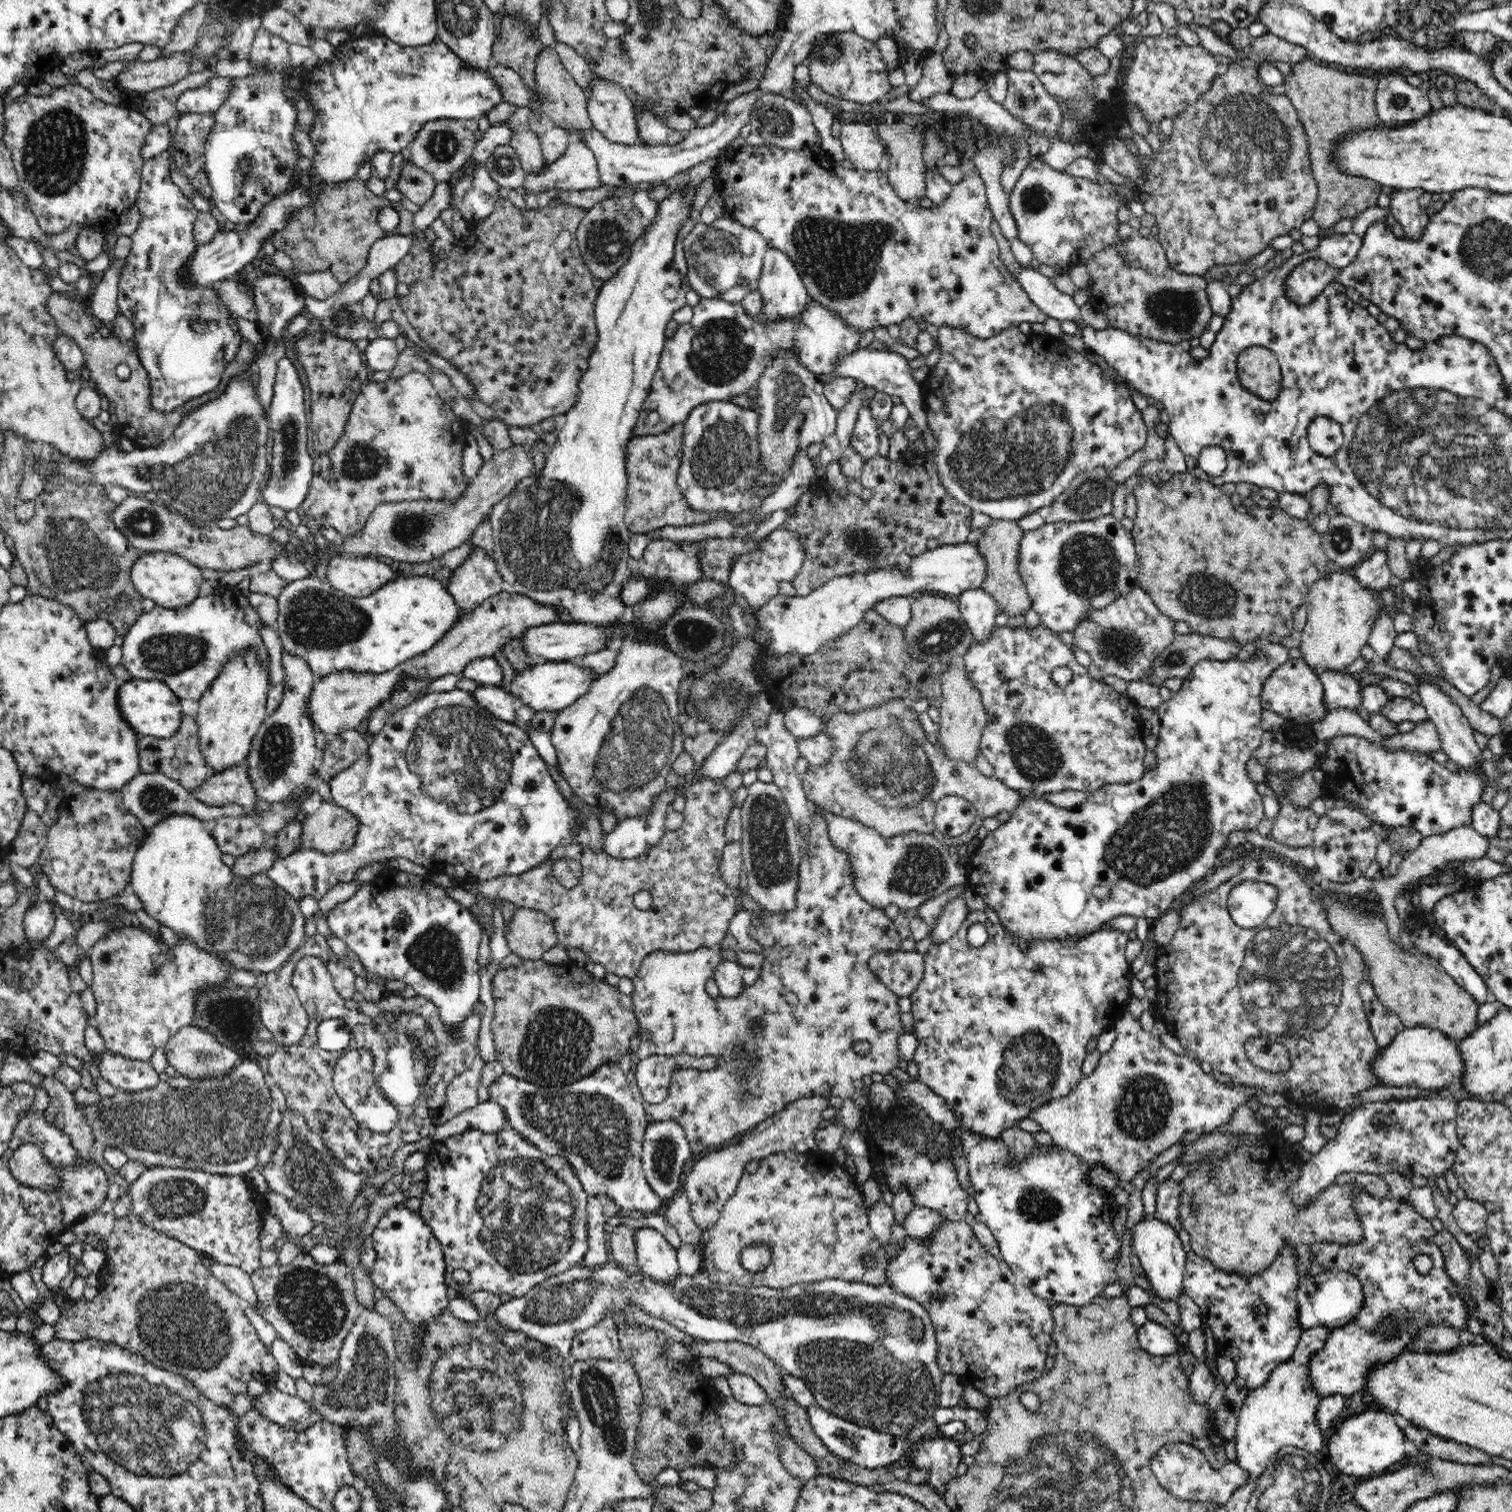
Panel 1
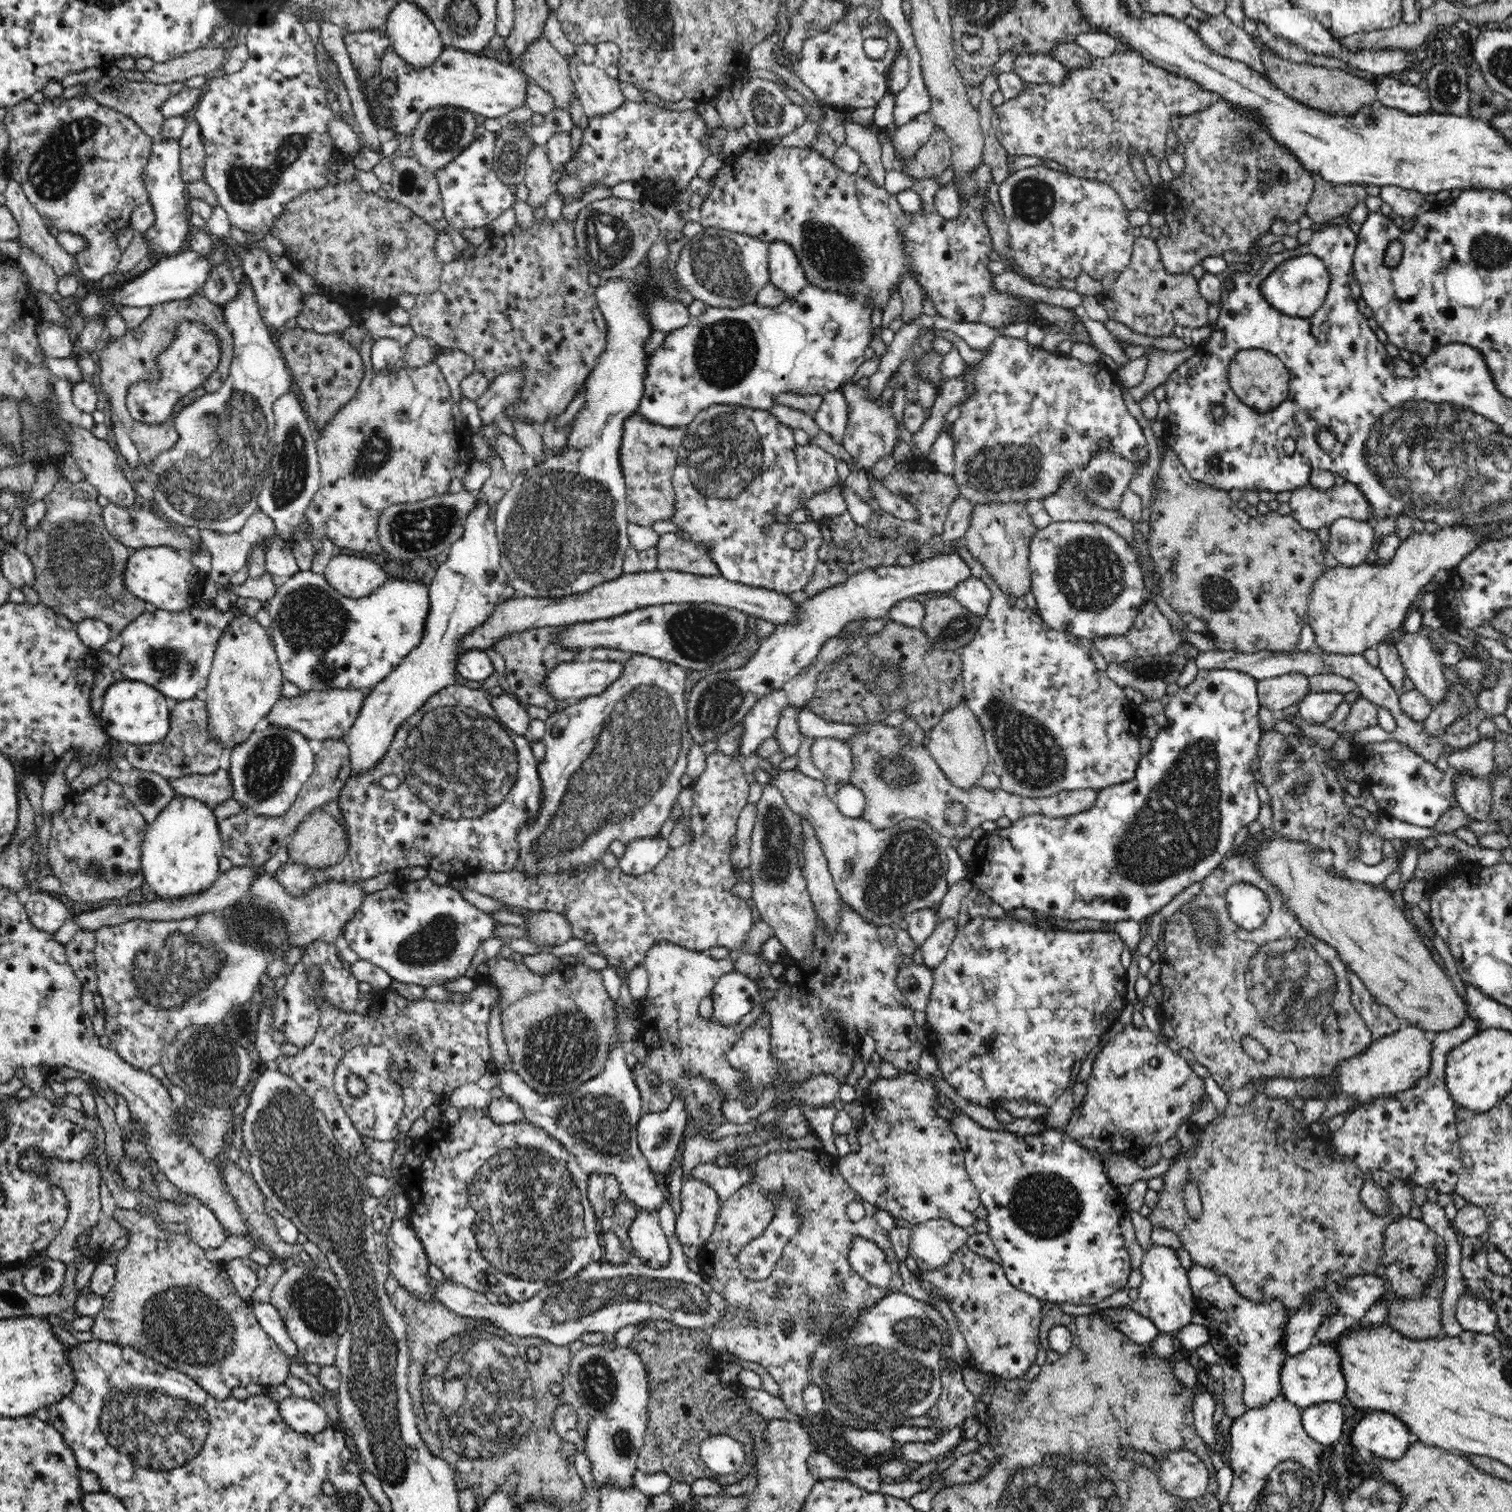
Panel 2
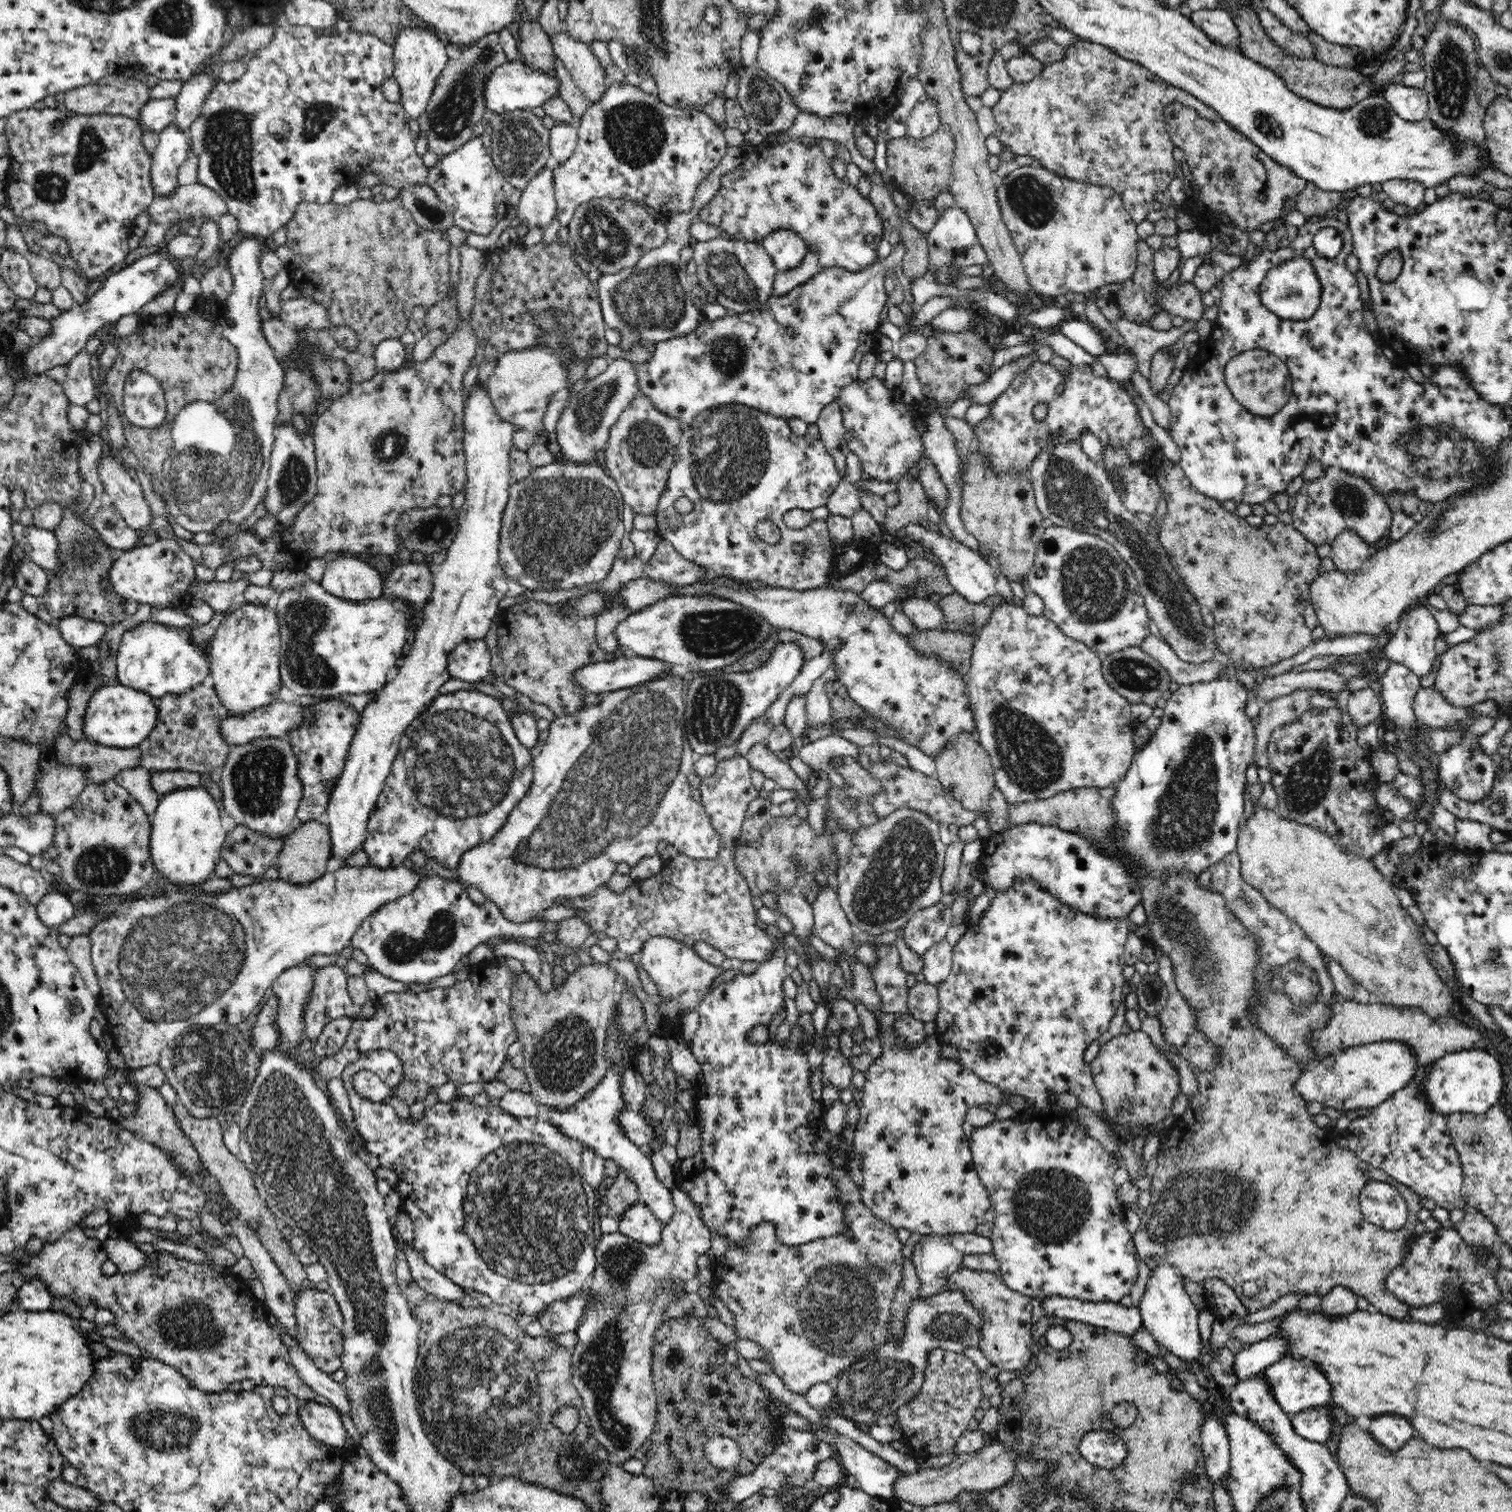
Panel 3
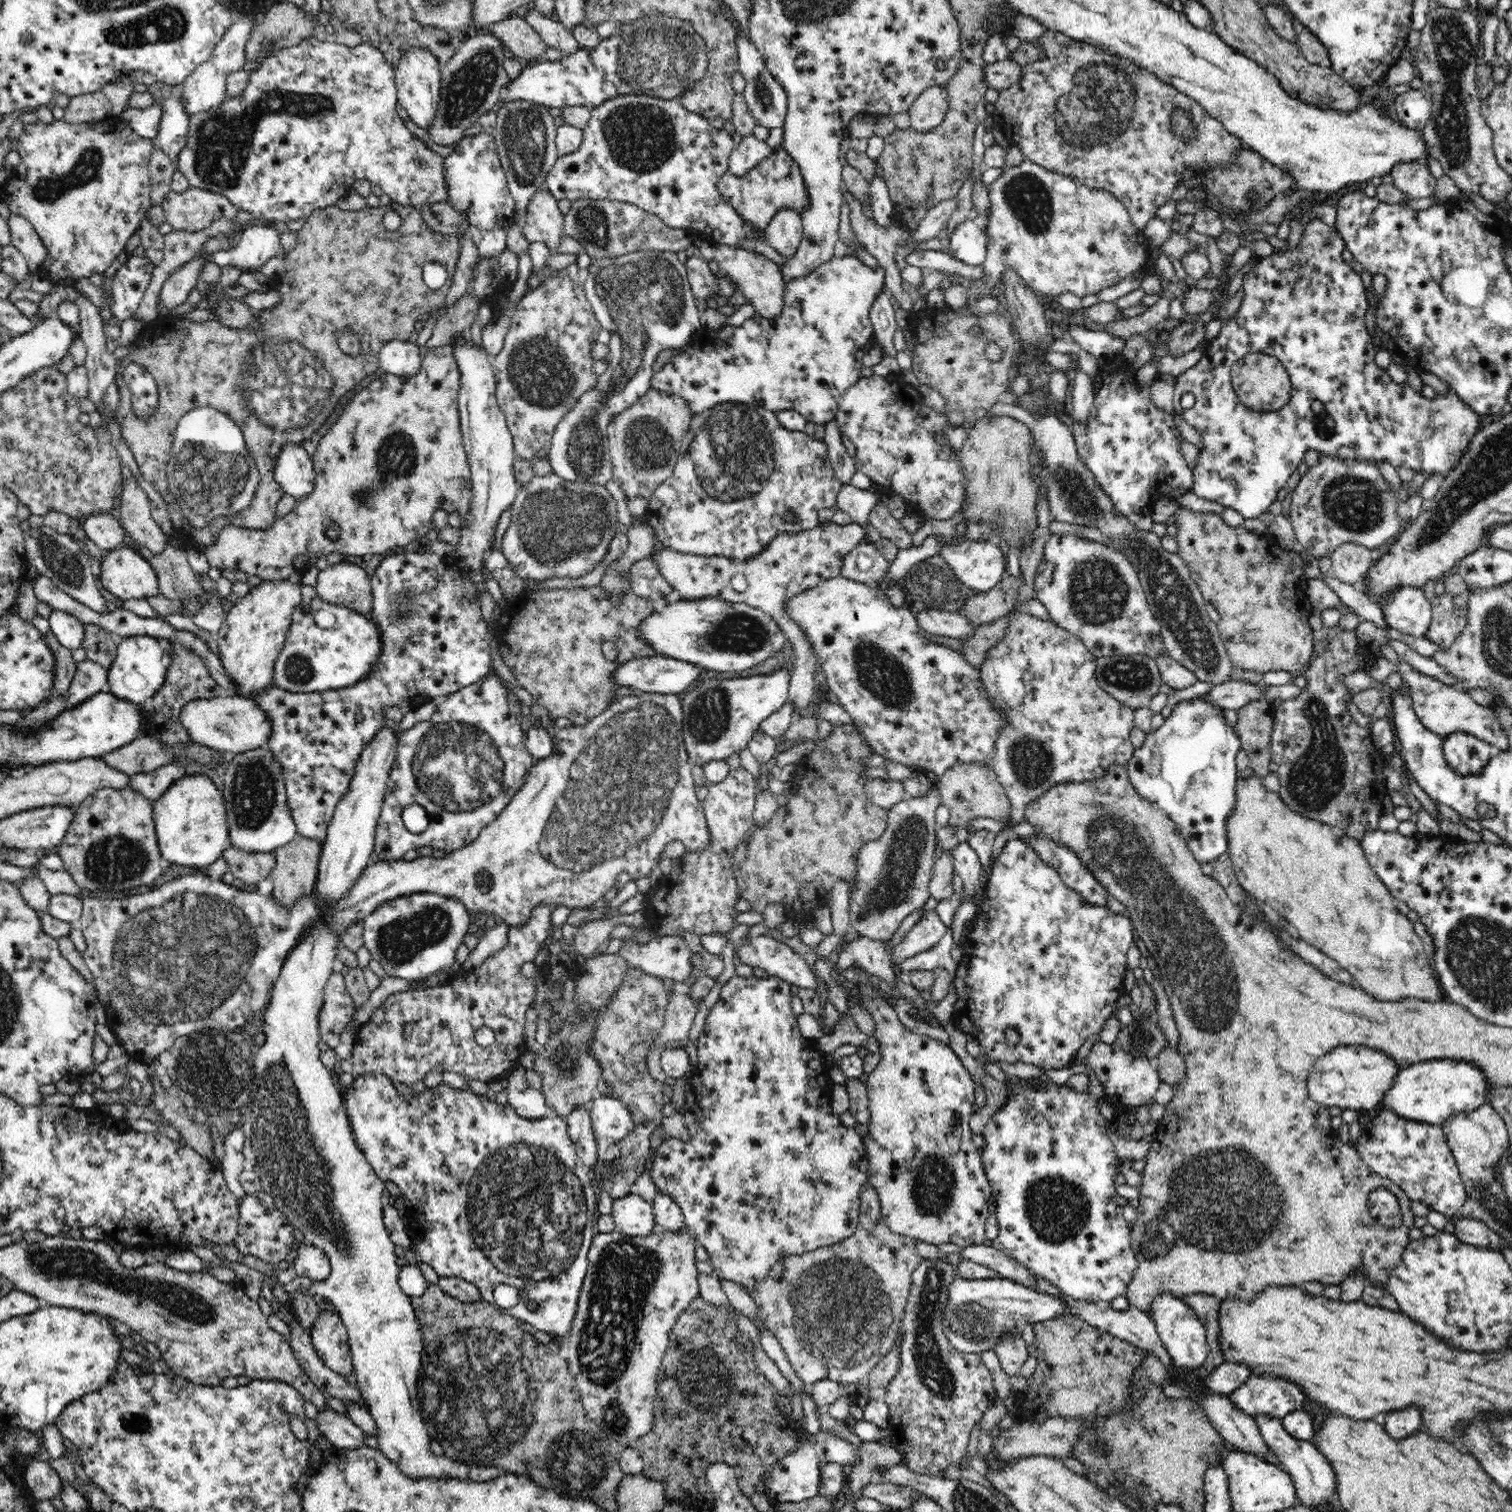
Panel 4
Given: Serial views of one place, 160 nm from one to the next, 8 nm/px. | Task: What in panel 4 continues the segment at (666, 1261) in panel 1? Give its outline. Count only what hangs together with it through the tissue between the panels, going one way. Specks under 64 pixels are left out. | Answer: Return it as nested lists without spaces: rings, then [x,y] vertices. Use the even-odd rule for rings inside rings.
[[[630,1194],[624,1199],[614,1199],[610,1215],[615,1230],[628,1236],[648,1236],[653,1234],[656,1226],[652,1204],[636,1194]]]

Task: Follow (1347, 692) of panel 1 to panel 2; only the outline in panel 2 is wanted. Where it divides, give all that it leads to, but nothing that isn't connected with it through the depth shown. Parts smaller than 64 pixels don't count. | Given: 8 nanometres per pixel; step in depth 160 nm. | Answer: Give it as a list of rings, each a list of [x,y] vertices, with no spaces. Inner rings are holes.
[[[1312,692],[1299,704],[1300,717],[1310,724],[1326,722],[1344,701],[1343,696],[1341,692]]]

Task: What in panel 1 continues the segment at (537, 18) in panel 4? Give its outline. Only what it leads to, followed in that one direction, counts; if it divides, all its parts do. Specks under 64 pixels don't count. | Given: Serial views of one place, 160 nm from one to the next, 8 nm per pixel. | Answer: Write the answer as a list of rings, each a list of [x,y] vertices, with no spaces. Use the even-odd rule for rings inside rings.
[[[596,75],[589,88],[590,94],[586,96],[593,128],[615,143],[630,146],[643,144],[635,105],[623,88]]]

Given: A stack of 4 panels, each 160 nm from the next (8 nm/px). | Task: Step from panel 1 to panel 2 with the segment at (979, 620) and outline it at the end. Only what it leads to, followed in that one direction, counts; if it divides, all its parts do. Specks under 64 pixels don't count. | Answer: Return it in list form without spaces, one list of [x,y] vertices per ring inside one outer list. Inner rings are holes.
[[[972,575],[970,580],[964,580],[964,582],[958,584],[953,591],[952,596],[954,596],[967,611],[970,611],[970,614],[974,614],[980,618],[985,617],[985,614],[989,610],[991,591],[980,578],[975,578]]]

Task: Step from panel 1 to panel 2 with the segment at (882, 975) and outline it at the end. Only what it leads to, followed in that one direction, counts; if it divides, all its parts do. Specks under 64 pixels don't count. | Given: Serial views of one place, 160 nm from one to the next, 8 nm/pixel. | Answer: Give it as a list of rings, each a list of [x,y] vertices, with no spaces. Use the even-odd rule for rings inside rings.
[[[913,962],[911,965],[904,966],[896,974],[896,985],[898,985],[911,1008],[918,1012],[926,1010],[933,982],[932,969],[924,964]]]

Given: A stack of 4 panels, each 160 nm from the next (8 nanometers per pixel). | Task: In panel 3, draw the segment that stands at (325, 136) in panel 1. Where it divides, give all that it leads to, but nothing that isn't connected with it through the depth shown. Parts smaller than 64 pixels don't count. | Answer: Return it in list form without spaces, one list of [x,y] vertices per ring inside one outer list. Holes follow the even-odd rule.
[[[520,60],[500,66],[484,84],[485,102],[488,110],[494,115],[502,115],[504,112],[519,110],[532,110],[542,107],[547,100],[559,97],[559,78],[556,74],[544,75],[522,63]]]

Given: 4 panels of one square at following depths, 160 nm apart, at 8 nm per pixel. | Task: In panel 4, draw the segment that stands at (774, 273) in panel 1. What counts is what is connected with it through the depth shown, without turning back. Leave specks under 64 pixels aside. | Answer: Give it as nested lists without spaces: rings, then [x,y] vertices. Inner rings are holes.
[[[782,210],[774,215],[764,230],[763,239],[767,246],[777,252],[781,258],[790,258],[796,254],[803,237],[803,216],[792,210]]]

